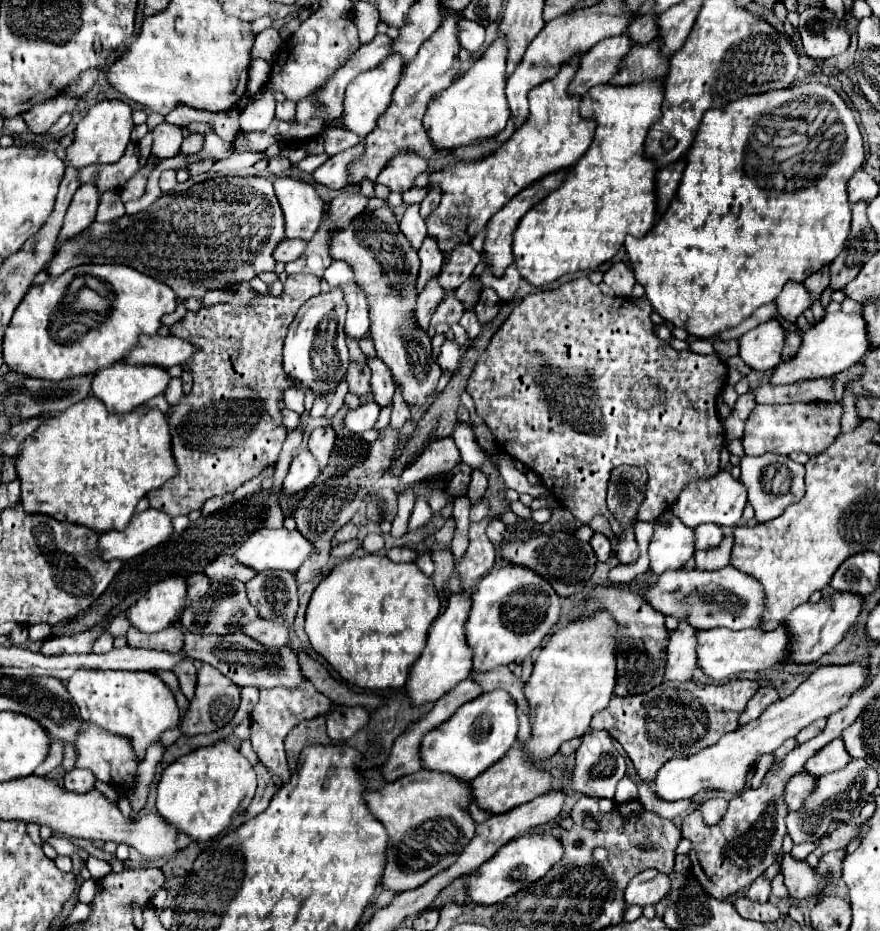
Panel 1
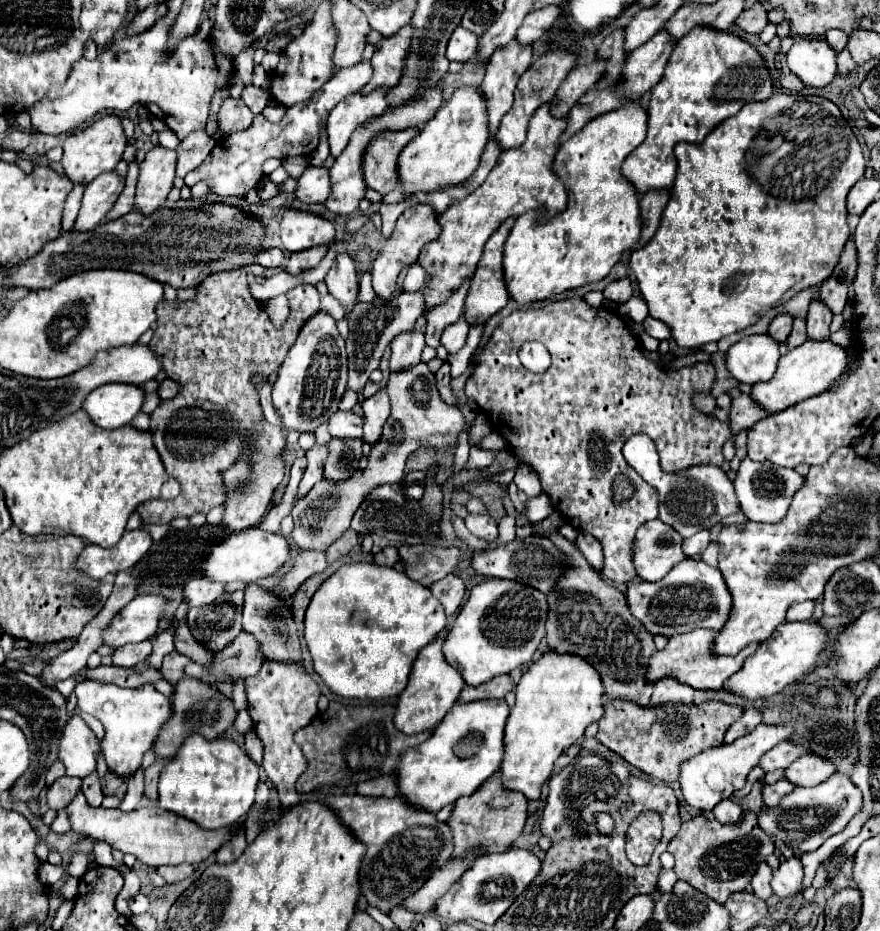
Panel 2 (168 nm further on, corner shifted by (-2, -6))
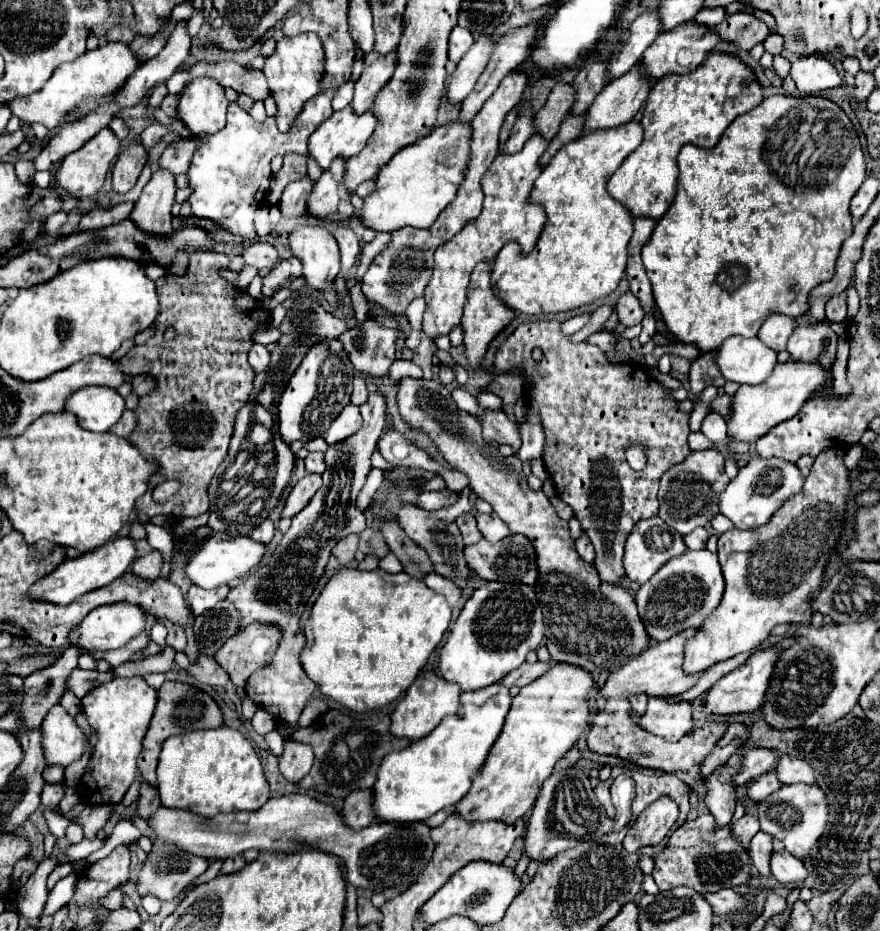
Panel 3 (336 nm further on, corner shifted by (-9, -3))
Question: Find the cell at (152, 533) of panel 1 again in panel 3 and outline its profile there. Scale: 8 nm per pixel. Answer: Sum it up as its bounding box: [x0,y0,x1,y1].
[27,537,135,605]

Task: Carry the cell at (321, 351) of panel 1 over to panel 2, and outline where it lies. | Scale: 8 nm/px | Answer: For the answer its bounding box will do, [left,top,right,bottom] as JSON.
[272,312,348,432]

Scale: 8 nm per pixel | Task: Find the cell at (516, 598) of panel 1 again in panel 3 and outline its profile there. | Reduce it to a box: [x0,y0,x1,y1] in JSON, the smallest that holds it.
[437,581,543,691]

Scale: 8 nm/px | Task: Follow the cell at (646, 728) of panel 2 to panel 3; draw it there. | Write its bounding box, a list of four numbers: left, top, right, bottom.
[587,699,727,773]

